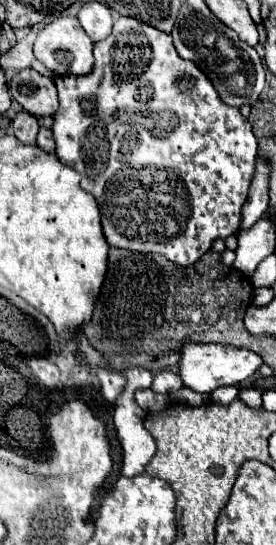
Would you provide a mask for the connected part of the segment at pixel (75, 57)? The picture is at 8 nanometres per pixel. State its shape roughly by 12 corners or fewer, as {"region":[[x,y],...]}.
{"region":[[76,17],[46,25],[34,55],[54,75],[92,69],[92,39]]}

